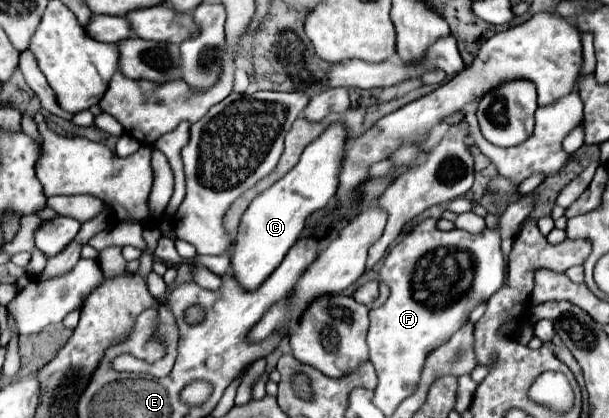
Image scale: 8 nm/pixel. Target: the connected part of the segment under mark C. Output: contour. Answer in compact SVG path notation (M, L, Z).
M343 123L329 125L325 133L305 147L299 163L283 179L255 197L249 209L243 213L231 255L233 277L243 289L257 289L297 243L311 213L327 207L333 201L341 159L345 153L345 139L347 129Z

